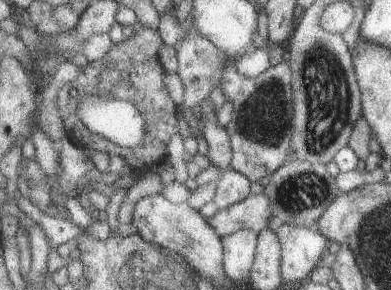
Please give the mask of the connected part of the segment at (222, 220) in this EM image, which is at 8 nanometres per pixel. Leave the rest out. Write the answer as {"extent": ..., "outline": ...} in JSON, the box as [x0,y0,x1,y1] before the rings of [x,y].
{"extent":[209,191,271,237],"outline":[[[265,191],[259,194],[249,195],[244,201],[225,210],[219,210],[209,218],[209,224],[219,237],[232,235],[239,229],[253,229],[255,232],[269,228],[271,221],[271,199]]]}

